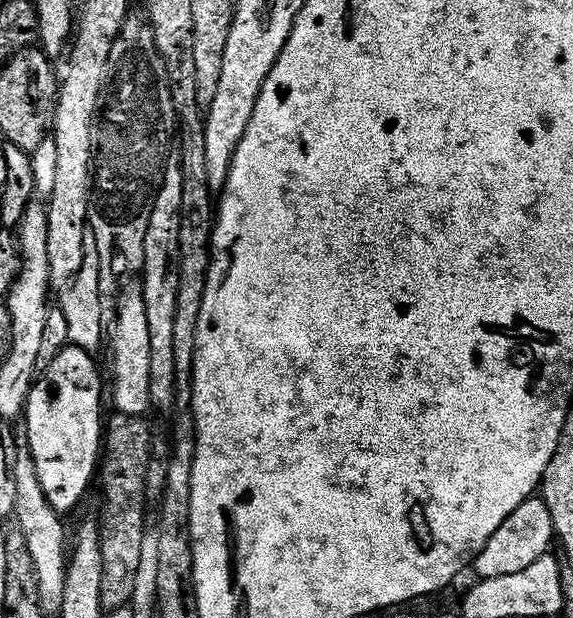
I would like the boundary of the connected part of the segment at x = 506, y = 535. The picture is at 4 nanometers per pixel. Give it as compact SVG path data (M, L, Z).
M541 497L529 498L527 502L520 504L520 508L516 508L516 512L512 512L512 516L508 516L508 520L504 520L504 524L500 524L500 528L496 528L492 540L488 540L488 544L474 559L472 570L478 573L479 579L524 572L524 568L536 564L536 560L547 554L551 549L550 541L553 543L555 538L552 512Z

